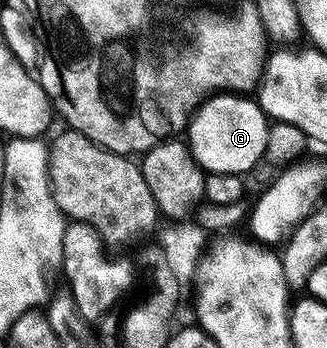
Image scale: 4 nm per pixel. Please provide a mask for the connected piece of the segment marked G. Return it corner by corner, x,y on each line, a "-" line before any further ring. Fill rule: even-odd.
215,94
190,117
188,143
194,161
207,173
251,172
264,154
270,124
257,99
246,94

